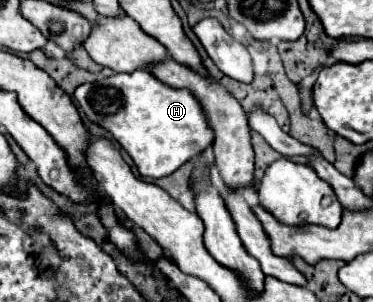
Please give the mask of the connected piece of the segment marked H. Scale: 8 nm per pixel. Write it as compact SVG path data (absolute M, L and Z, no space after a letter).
M144 69L80 85L74 97L88 119L110 131L114 141L126 149L142 177L166 177L214 141L214 129L200 101L188 89L168 87Z

